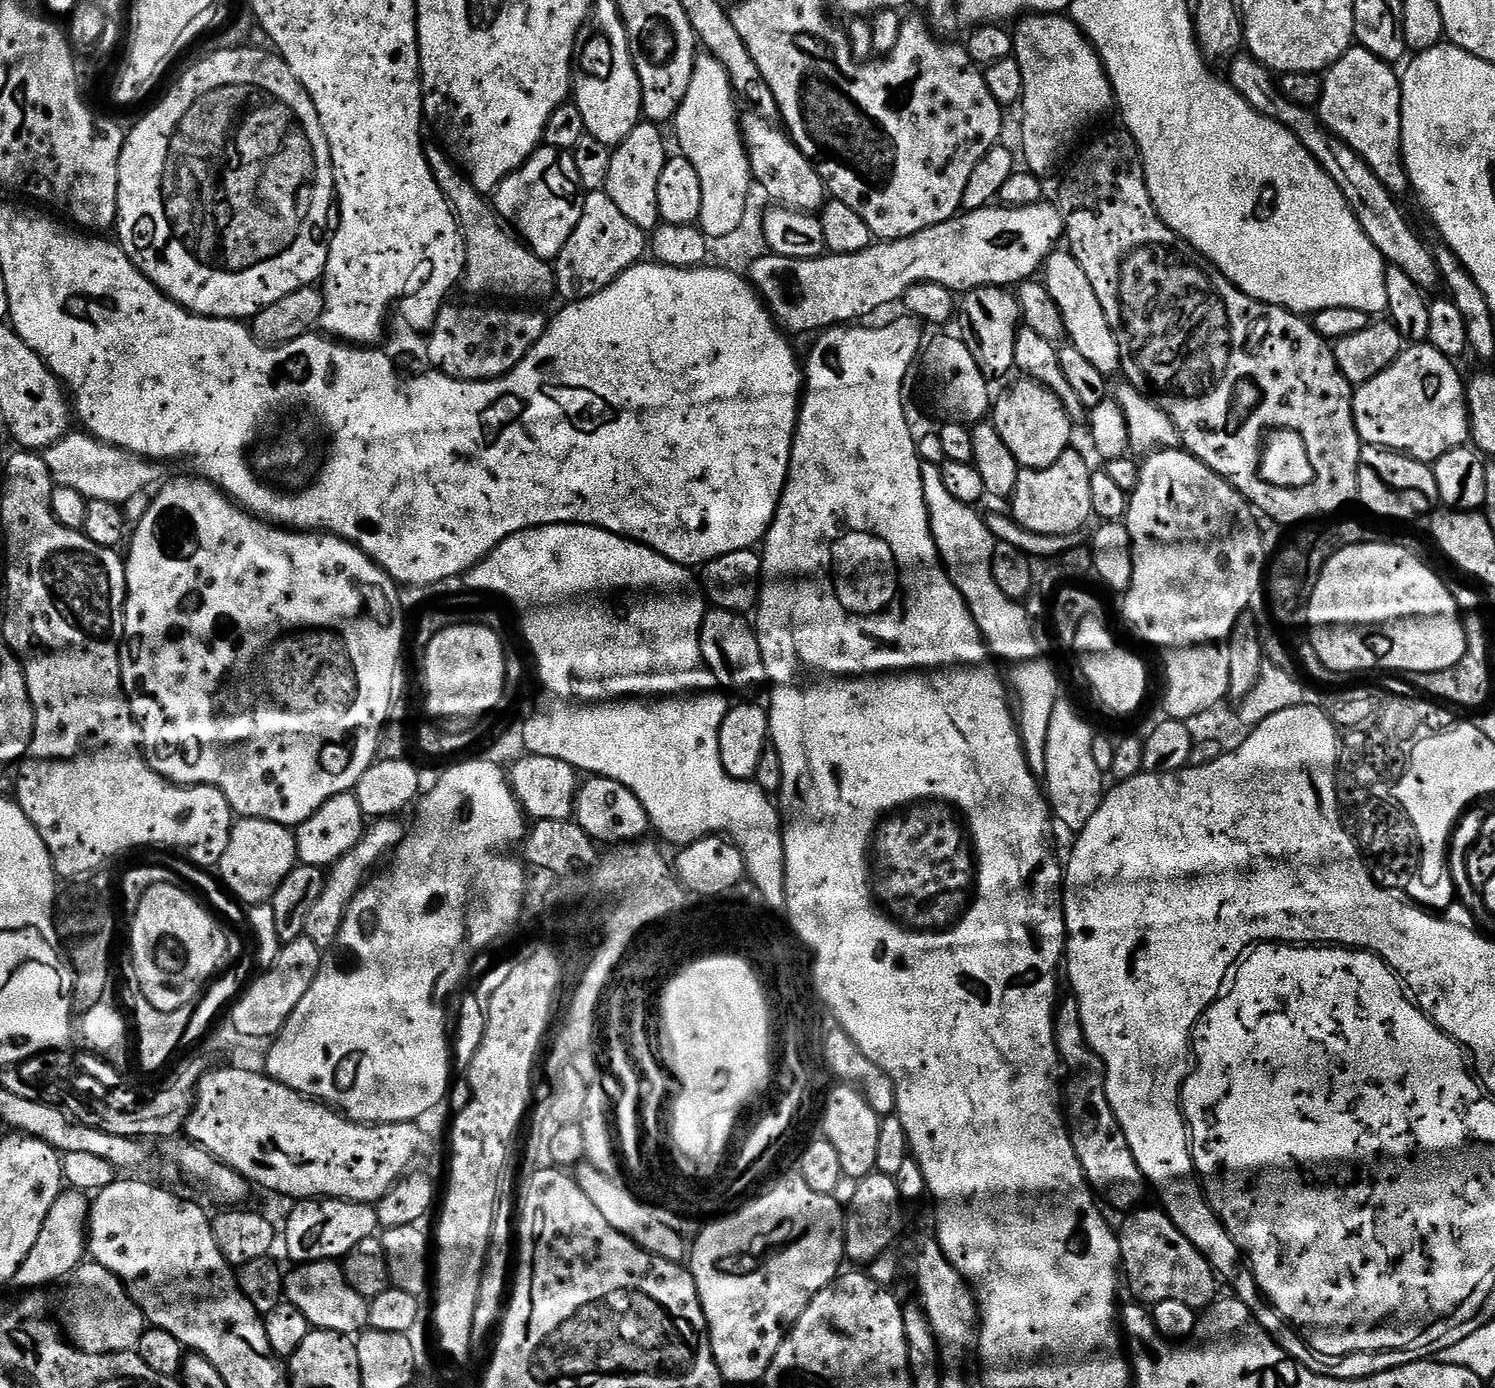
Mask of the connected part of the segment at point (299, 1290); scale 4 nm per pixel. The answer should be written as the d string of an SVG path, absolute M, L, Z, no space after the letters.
M319 1260L313 1264L296 1266L287 1273L284 1294L287 1303L298 1306L306 1314L309 1325L322 1332L339 1332L351 1337L368 1328L368 1301L346 1282L343 1267L334 1260Z

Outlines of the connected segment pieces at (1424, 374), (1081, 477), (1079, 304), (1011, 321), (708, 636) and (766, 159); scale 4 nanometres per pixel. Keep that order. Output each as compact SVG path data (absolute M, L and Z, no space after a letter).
M1414 344L1405 347L1403 351L1401 351L1398 359L1396 359L1389 368L1384 370L1382 374L1375 376L1370 382L1359 385L1359 387L1355 389L1352 397L1352 413L1354 414L1354 422L1356 423L1356 429L1358 430L1361 441L1363 441L1364 444L1373 444L1379 448L1391 448L1394 452L1402 452L1406 456L1411 456L1413 460L1422 460L1425 462L1434 462L1438 458L1442 458L1442 454L1446 454L1450 450L1465 447L1470 440L1466 380L1465 377L1460 377L1459 370L1452 364L1455 363L1453 363L1449 357L1442 355L1438 350L1434 350L1431 344Z
M1075 450L1064 452L1062 458L1058 458L1058 462L1054 462L1054 466L1049 468L1025 468L1021 470L1018 474L1016 488L1010 497L1012 519L1017 520L1020 527L1026 530L1034 530L1051 536L1068 536L1079 533L1079 528L1087 520L1093 519L1092 507L1090 506L1090 478L1092 474L1093 469L1088 468L1087 462Z
M1057 250L1044 262L1042 283L1062 314L1064 331L1071 347L1077 348L1104 376L1115 377L1115 372L1117 375L1121 371L1120 347L1106 318L1106 310L1102 310L1102 302L1098 302L1098 294L1094 294L1090 278L1086 278L1086 270L1078 266L1071 252Z
M976 288L963 293L958 304L958 336L969 347L978 369L989 382L1000 380L1009 371L1015 369L1014 346L1016 335L1020 333L1020 302L1015 295L1011 296L1008 288Z
M712 608L700 627L700 649L704 664L714 674L717 685L729 693L752 692L755 688L765 687L768 678L753 625L744 620L747 619L741 613Z
M751 114L743 117L742 131L752 179L759 191L761 188L772 199L773 205L805 214L819 213L826 203L824 183L816 173L816 168L796 149L787 135L777 125Z

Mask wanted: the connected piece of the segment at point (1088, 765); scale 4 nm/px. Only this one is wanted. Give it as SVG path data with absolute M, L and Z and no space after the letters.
M1062 698L1055 703L1046 740L1044 790L1055 821L1071 833L1082 832L1093 820L1106 794L1104 773L1098 770L1093 756L1095 733L1078 716L1073 706Z

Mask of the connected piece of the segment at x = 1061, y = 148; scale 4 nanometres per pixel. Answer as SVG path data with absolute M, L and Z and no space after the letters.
M1028 14L1023 17L1015 25L1014 28L1014 58L1018 62L1018 66L1022 70L1022 86L1024 87L1024 98L1022 101L1022 109L1024 108L1024 121L1020 124L1020 144L1024 147L1024 160L1027 171L1032 175L1041 178L1047 177L1047 172L1052 172L1060 164L1060 159L1068 152L1068 147L1079 138L1084 132L1087 124L1092 124L1108 107L1113 107L1114 97L1112 95L1112 84L1108 81L1108 75L1104 69L1104 64L1100 61L1100 55L1096 53L1096 49L1092 47L1092 43L1080 33L1080 27L1064 14Z

